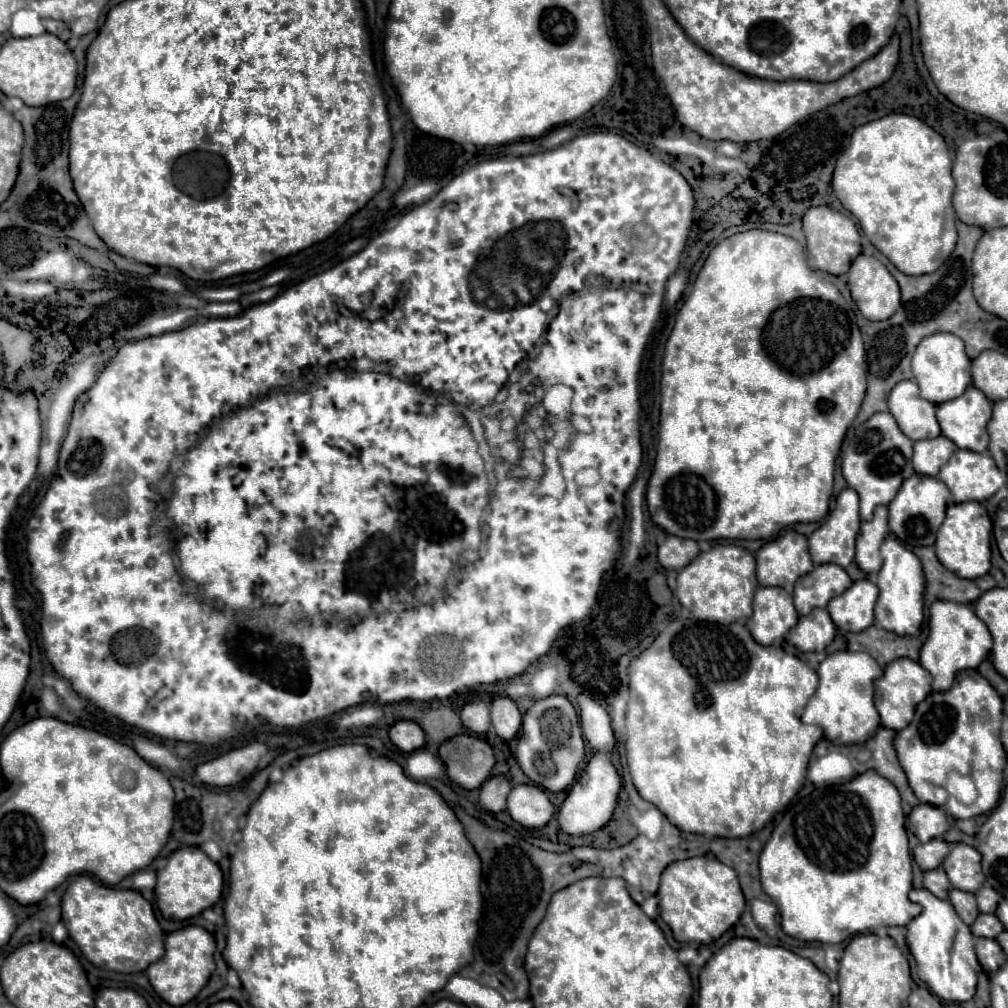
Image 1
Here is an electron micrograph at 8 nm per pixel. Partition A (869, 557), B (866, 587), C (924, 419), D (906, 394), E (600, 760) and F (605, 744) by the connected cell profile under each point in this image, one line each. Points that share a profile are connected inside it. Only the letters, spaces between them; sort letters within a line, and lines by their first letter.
A
B
C D
E
F

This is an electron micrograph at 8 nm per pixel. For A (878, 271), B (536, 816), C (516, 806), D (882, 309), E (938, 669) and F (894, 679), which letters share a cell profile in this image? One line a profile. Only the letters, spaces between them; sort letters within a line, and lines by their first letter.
A D
B C
E
F

